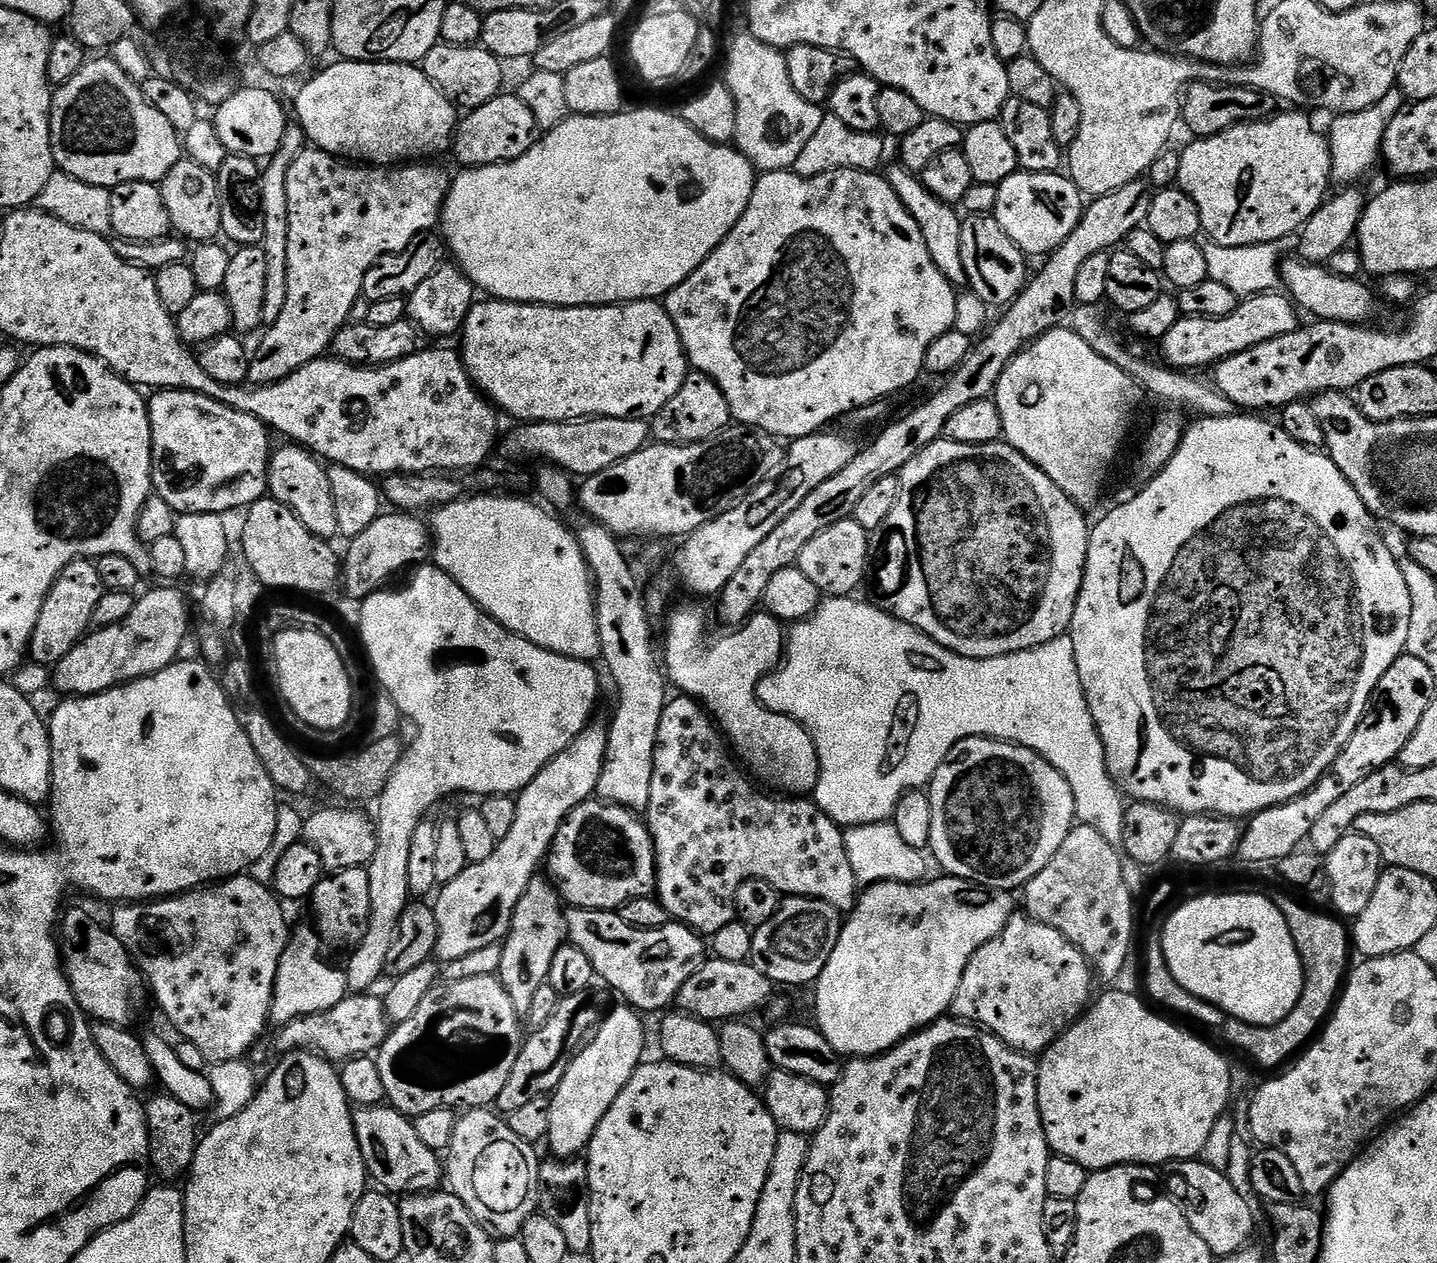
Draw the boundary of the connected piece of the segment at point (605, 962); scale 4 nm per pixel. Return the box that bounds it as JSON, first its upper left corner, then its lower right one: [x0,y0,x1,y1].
[564,907,706,1014]

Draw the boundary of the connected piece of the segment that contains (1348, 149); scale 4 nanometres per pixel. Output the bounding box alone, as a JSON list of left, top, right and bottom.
[1328,89,1406,186]

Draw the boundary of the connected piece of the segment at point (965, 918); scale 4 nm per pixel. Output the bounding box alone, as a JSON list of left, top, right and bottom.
[814,875,1018,1058]

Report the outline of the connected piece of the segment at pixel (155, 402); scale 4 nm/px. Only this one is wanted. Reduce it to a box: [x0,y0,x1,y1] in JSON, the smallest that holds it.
[146,388,274,513]

